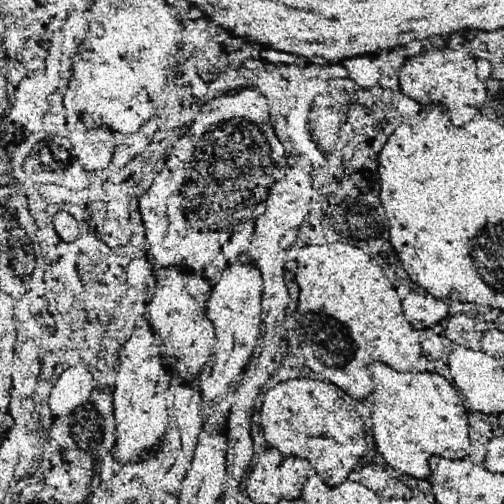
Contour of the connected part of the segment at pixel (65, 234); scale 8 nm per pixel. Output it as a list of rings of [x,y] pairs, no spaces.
[[[58,212],[56,216],[54,216],[54,230],[56,230],[56,234],[58,234],[58,238],[60,240],[64,240],[64,242],[74,242],[74,238],[76,238],[76,228],[74,228],[74,224],[70,222],[70,216],[66,214],[66,212]]]

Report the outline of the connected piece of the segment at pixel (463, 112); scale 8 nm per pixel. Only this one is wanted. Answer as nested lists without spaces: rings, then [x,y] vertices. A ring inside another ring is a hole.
[[[428,48],[408,58],[402,66],[400,90],[420,104],[444,102],[450,110],[452,124],[456,126],[468,124],[486,98],[486,86],[478,80],[474,62],[452,48]]]

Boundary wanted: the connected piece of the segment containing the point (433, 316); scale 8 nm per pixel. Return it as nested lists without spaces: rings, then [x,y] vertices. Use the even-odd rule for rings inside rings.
[[[408,292],[400,300],[400,308],[408,324],[412,324],[412,328],[416,330],[430,326],[448,314],[448,306],[442,300],[418,292]]]

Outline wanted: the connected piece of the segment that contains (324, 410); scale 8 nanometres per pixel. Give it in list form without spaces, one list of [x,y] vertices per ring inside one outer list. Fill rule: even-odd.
[[[308,378],[286,380],[264,394],[260,406],[262,436],[282,456],[300,454],[328,486],[336,486],[348,478],[366,450],[354,414],[350,404],[339,397],[334,385]],[[340,442],[350,444],[340,446]]]

